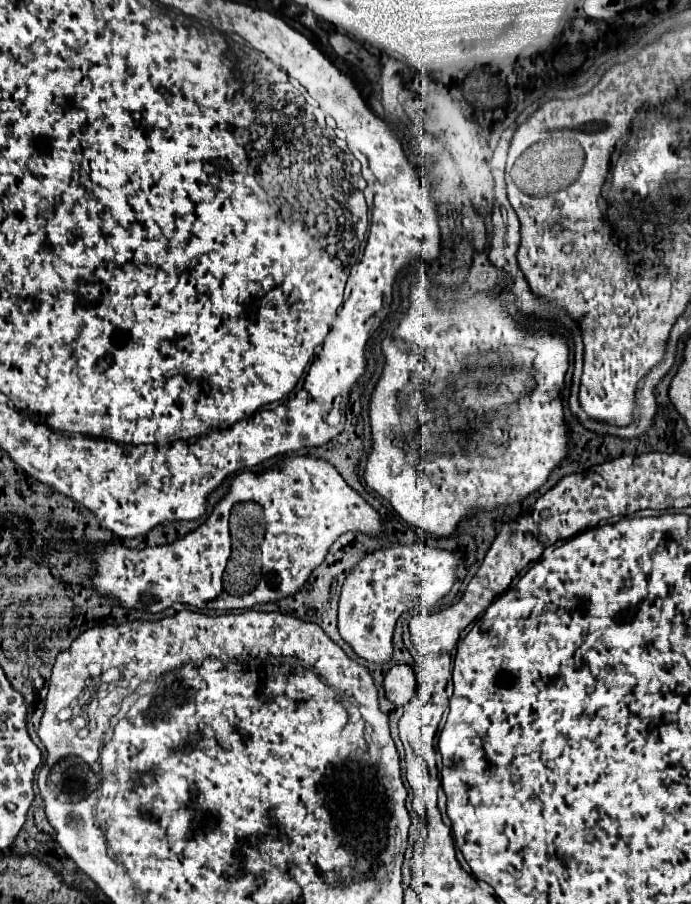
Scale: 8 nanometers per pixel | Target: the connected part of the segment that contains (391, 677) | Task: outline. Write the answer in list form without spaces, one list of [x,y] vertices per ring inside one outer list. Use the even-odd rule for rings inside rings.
[[[396,665],[388,671],[384,679],[384,689],[386,689],[386,699],[392,701],[394,705],[406,705],[414,691],[416,691],[416,679],[412,673],[412,667],[408,665]]]

